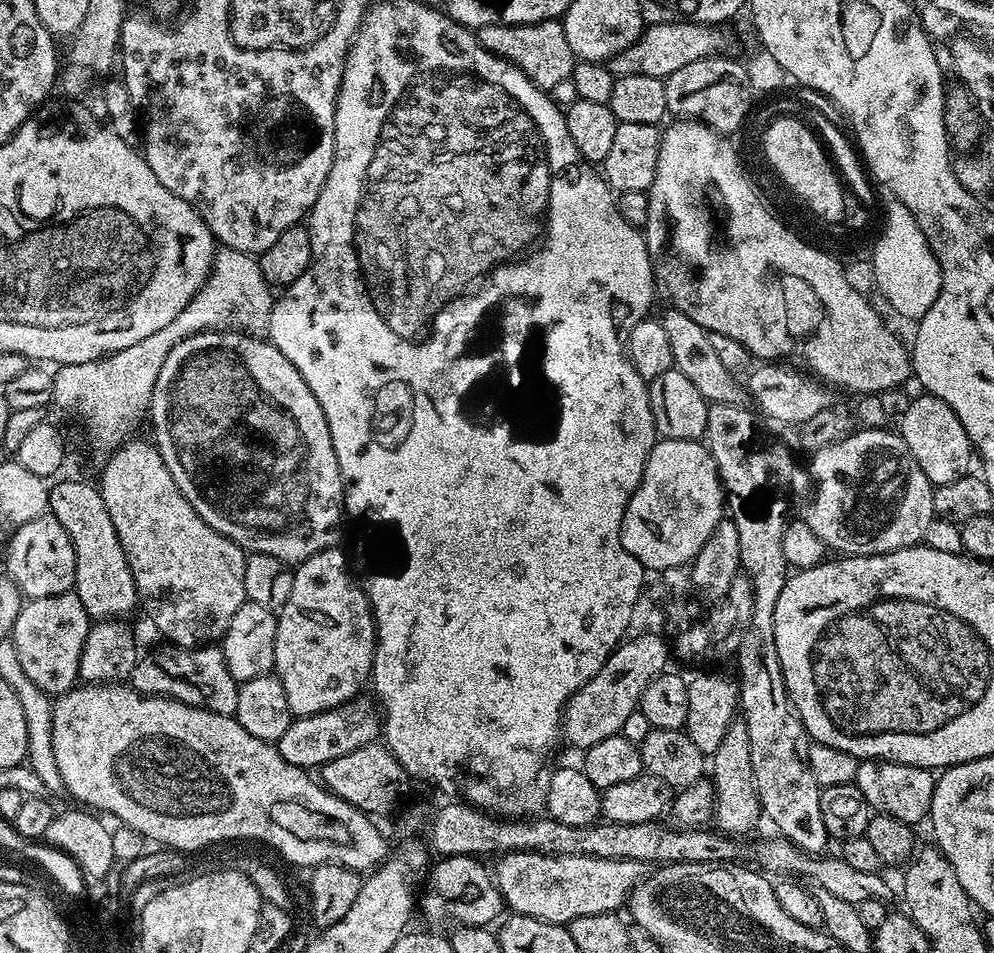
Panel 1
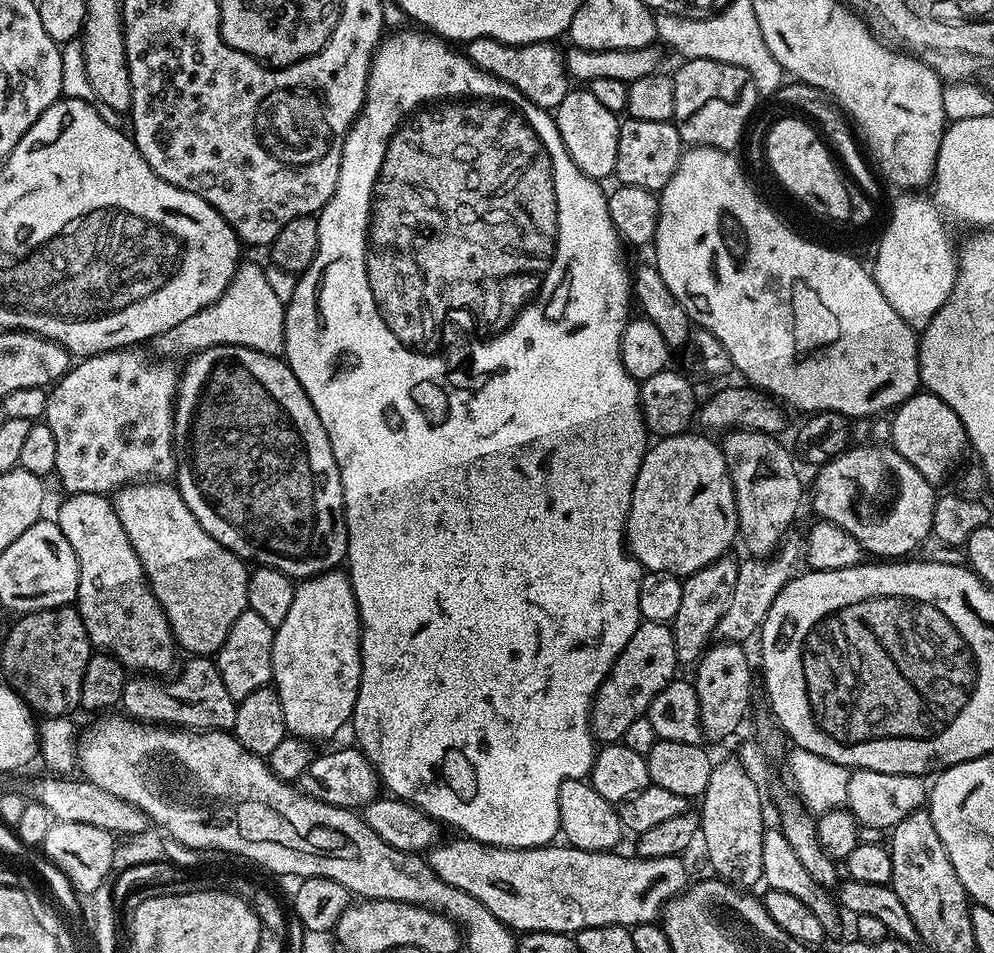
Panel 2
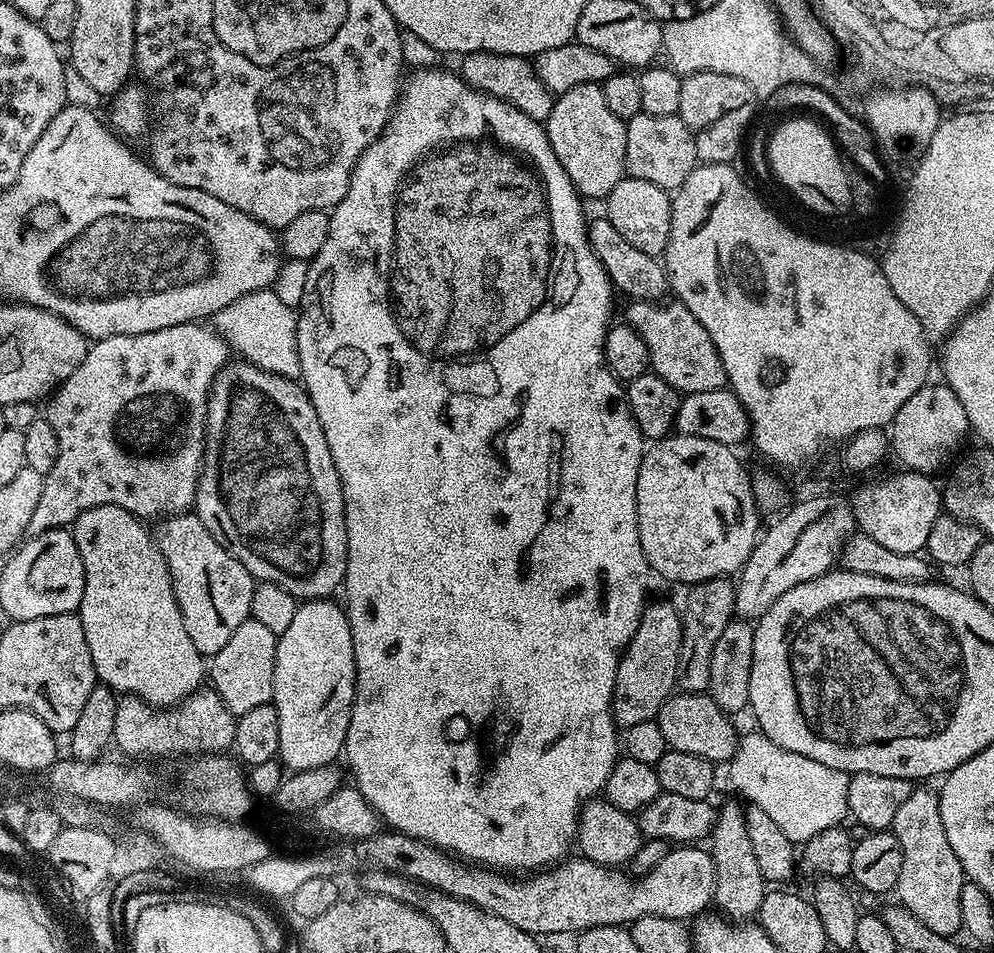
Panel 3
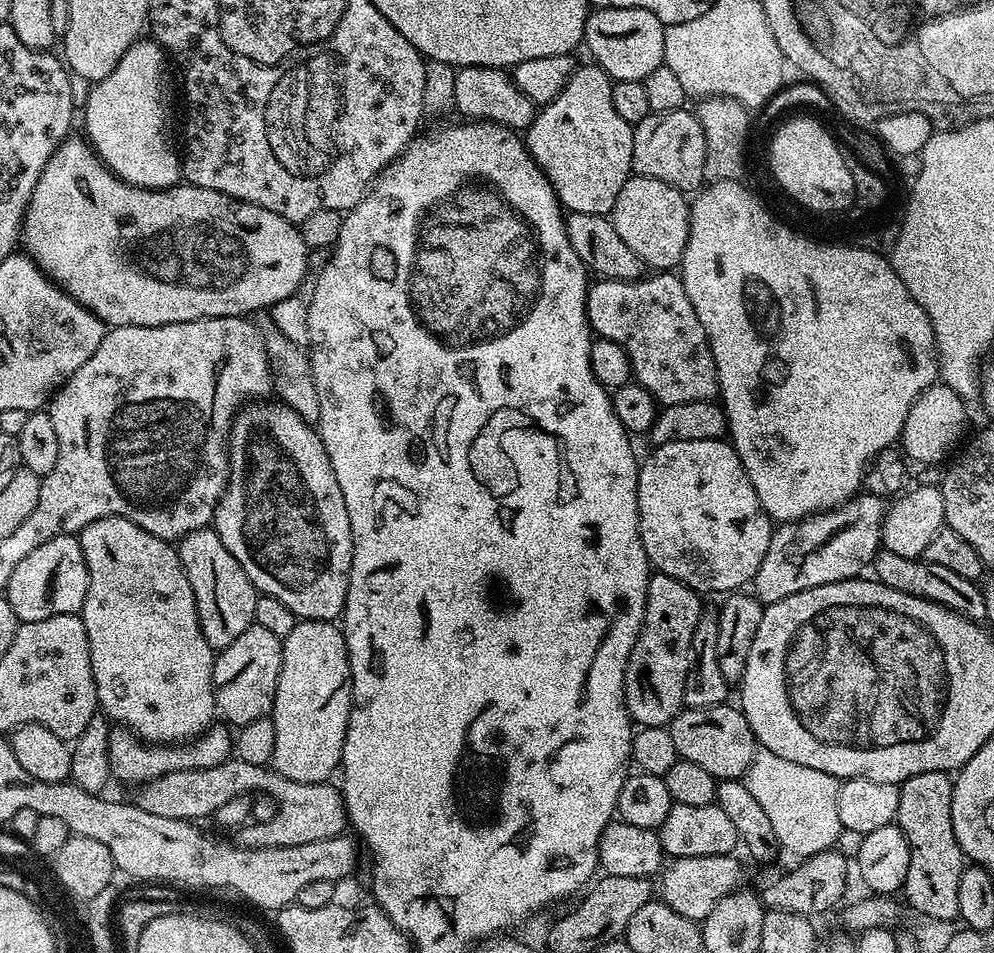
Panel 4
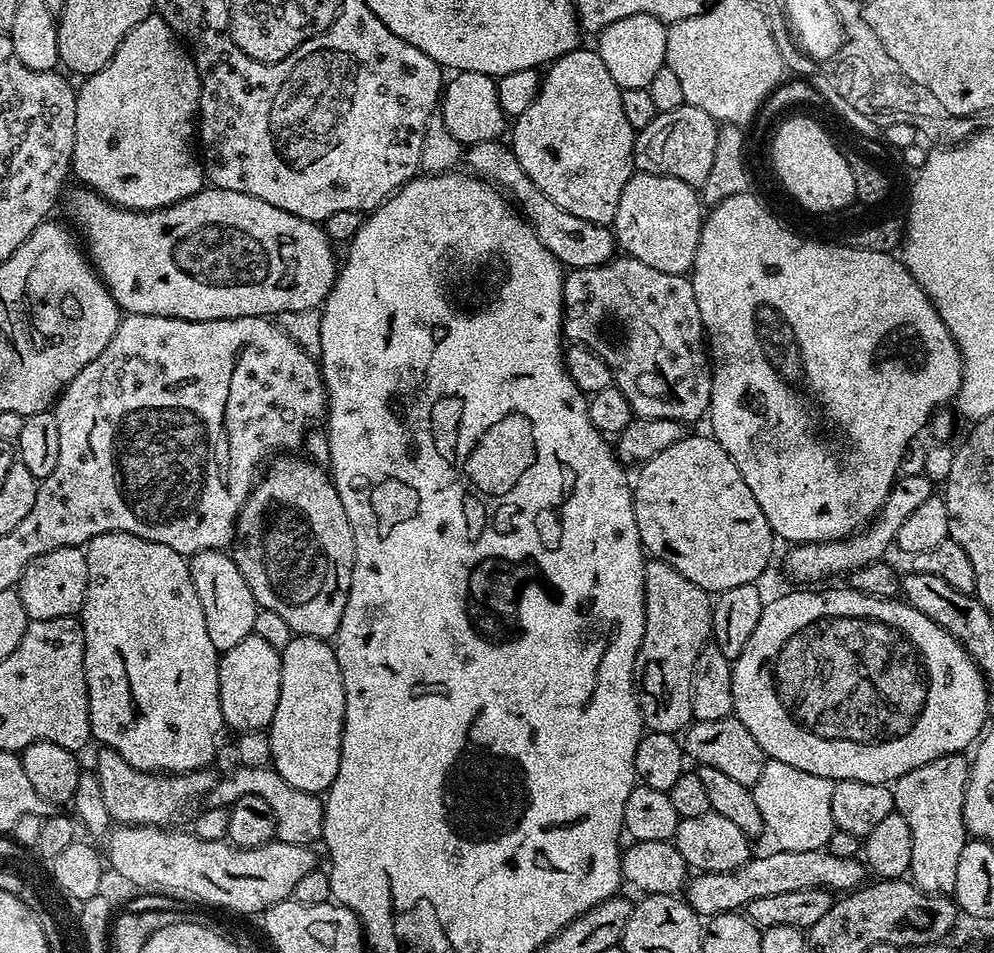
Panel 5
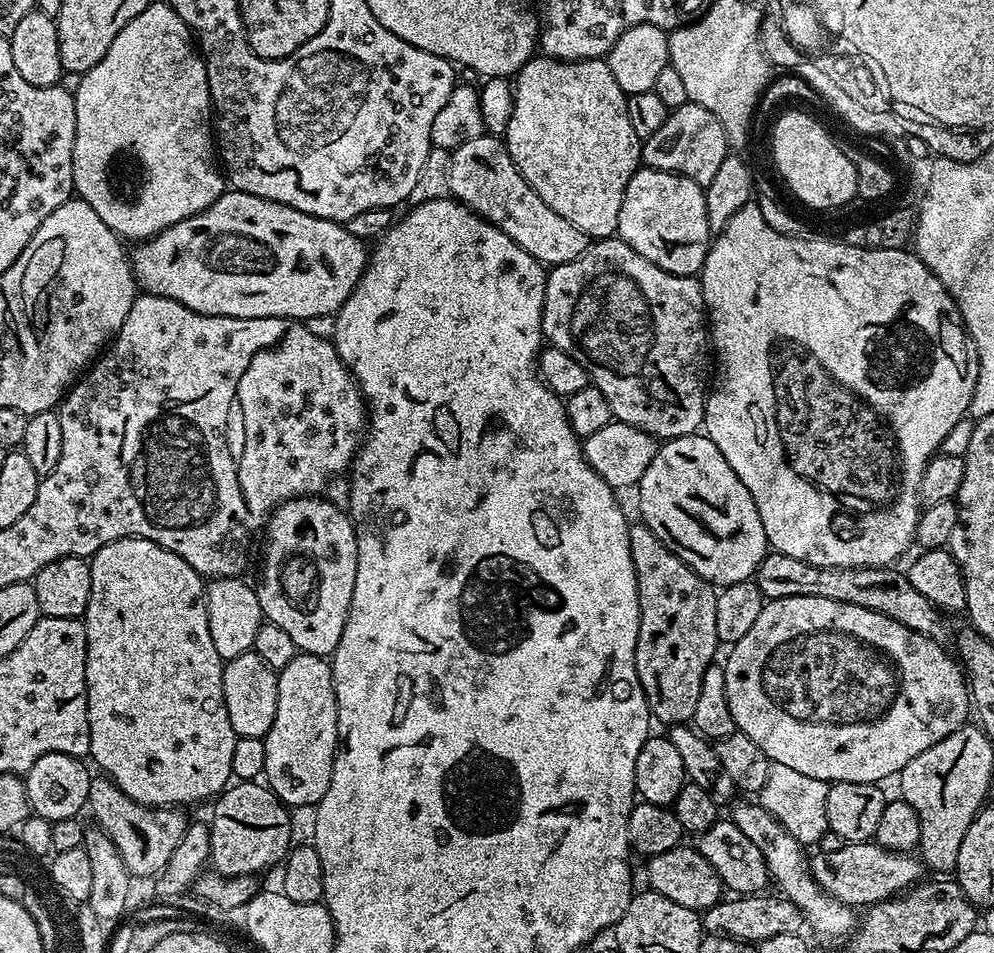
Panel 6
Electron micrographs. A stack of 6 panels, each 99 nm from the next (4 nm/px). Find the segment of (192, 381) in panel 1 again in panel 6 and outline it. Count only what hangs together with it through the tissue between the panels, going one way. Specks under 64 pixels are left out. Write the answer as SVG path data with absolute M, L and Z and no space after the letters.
M293 496L284 504L273 508L268 517L266 533L268 541L264 544L264 569L260 572L260 584L255 585L256 597L260 599L260 609L264 612L265 621L274 626L282 626L290 638L294 638L294 646L300 652L309 652L315 656L331 657L332 651L338 646L338 638L342 638L342 626L346 626L346 614L350 610L350 598L354 594L354 578L358 570L358 546L356 545L356 527L352 524L352 517L345 509L331 504L327 498L314 496Z

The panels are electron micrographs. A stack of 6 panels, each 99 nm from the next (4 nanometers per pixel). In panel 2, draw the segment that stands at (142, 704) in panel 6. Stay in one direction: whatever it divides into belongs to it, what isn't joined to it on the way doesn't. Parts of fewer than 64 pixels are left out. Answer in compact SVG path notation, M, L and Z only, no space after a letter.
M99 492L70 494L64 499L54 519L78 558L80 573L74 607L86 626L88 641L93 649L115 656L125 669L140 674L168 674L164 672L177 667L178 645L144 575L142 562L122 528L115 503Z

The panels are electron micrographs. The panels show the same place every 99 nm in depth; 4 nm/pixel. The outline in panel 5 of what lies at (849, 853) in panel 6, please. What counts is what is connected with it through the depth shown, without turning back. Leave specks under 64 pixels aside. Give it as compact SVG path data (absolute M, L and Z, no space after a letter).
M824 848L818 850L771 850L765 856L753 855L743 868L732 872L701 872L686 884L688 904L701 918L721 916L723 912L747 909L754 898L767 898L773 894L790 894L790 890L826 888L833 894L847 894L863 885L866 868L859 859L835 856Z

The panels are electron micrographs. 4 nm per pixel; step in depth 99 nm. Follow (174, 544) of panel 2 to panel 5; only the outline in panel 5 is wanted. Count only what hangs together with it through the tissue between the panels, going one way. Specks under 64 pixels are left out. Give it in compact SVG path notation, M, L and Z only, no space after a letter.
M227 551L198 552L191 557L190 567L194 578L194 590L198 590L198 602L202 602L202 610L206 614L206 630L210 630L210 642L214 642L217 653L223 654L230 650L230 646L238 646L242 638L252 635L254 618L258 611L258 605L246 578L242 578L242 570L238 570L236 561Z

